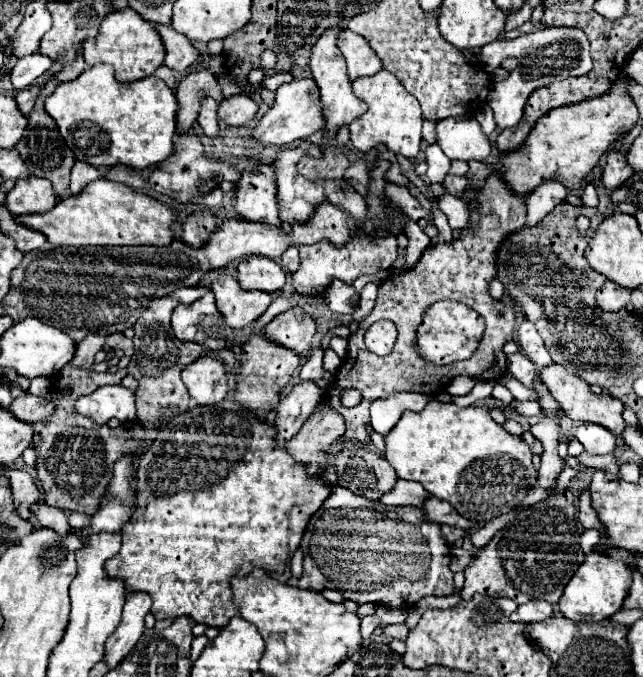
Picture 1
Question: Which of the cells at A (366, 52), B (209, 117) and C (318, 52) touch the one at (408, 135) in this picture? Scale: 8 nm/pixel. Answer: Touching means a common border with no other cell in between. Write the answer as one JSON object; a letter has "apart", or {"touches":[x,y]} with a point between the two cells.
{"A":{"touches":[368,75]},"B":"apart","C":{"touches":[361,99]}}

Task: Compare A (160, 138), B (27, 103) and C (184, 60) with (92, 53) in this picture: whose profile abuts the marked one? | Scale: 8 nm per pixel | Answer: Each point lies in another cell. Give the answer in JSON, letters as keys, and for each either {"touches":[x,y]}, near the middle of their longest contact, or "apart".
{"A":{"touches":[114,73]},"B":"apart","C":{"touches":[161,41]}}

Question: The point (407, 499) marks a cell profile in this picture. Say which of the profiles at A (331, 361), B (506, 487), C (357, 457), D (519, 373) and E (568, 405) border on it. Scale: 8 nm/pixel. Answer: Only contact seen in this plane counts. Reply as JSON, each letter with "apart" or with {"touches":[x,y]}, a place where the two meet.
{"A":"apart","B":{"touches":[416,482]},"C":{"touches":[389,490]},"D":"apart","E":"apart"}

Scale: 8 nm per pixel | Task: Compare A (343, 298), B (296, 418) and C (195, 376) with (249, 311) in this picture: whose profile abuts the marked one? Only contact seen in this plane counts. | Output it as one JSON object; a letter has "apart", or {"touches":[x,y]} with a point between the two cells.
{"A":"apart","B":"apart","C":"apart"}

